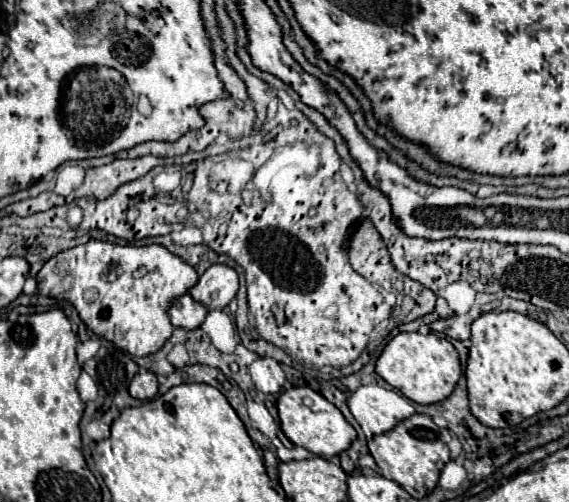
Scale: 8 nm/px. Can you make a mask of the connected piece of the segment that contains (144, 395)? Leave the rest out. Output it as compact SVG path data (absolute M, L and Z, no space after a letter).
M140 369L140 373L136 373L136 377L132 379L130 383L130 395L134 399L140 399L140 401L148 401L156 395L158 391L158 379L152 371L146 371L146 369Z

